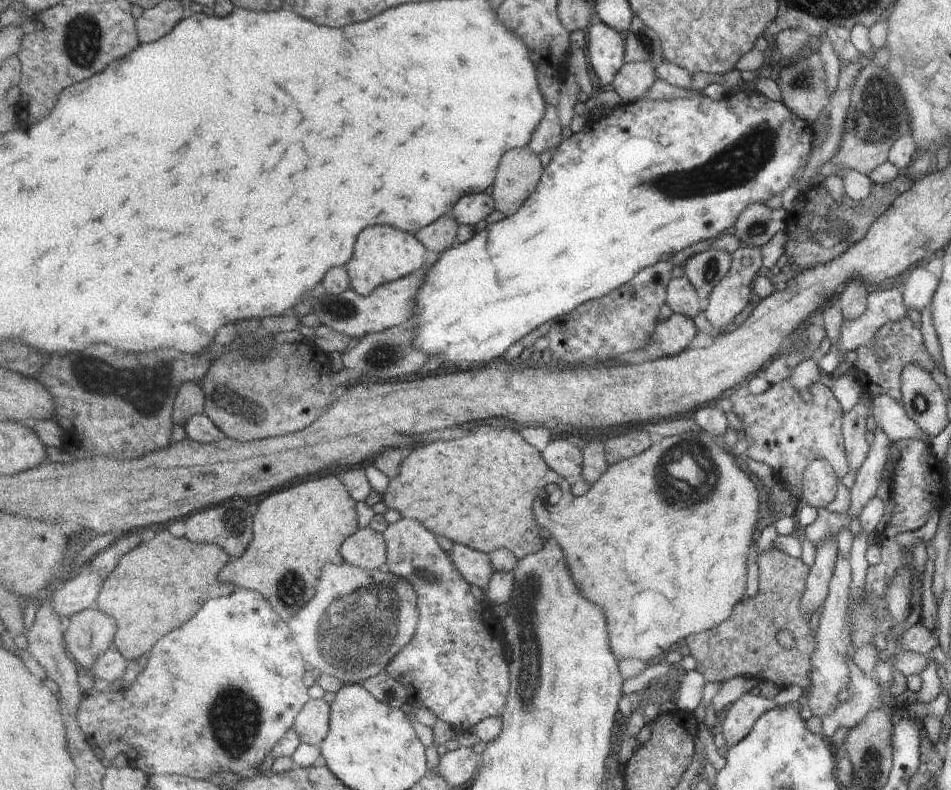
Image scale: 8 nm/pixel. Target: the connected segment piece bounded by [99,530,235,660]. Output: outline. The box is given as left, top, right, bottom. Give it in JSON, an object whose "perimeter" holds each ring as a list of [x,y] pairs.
{"perimeter":[[[169,530],[159,532],[153,542],[141,544],[139,548],[131,550],[129,556],[121,558],[119,568],[106,582],[117,582],[123,592],[129,592],[127,588],[129,582],[141,580],[145,586],[151,586],[149,590],[155,594],[155,602],[115,602],[117,596],[113,594],[113,590],[119,592],[119,586],[107,588],[103,592],[103,602],[99,604],[99,608],[111,614],[119,624],[115,648],[119,649],[121,654],[125,654],[129,660],[137,660],[143,654],[149,654],[165,634],[179,628],[185,620],[193,618],[201,608],[201,602],[209,598],[233,594],[235,585],[219,580],[219,572],[225,568],[227,562],[229,562],[229,554],[221,546],[193,544],[185,538],[175,538]]]}

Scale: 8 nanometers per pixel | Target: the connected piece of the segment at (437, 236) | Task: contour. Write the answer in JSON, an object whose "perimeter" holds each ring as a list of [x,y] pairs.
{"perimeter":[[[448,214],[433,222],[433,224],[422,228],[417,232],[417,240],[425,245],[431,252],[441,254],[457,244],[457,220],[452,214]]]}

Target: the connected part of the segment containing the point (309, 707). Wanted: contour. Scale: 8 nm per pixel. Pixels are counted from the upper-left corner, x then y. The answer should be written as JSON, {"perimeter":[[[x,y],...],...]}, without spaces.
{"perimeter":[[[310,698],[295,723],[295,730],[302,742],[319,747],[330,732],[331,714],[329,701]]]}

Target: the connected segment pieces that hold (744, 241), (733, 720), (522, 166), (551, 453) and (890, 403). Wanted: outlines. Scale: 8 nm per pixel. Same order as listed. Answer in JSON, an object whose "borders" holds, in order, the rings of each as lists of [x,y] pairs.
{"borders":[[[[755,202],[737,216],[732,235],[741,245],[762,247],[773,234],[784,230],[786,218],[784,209],[772,210],[765,203]]],[[[745,692],[729,706],[716,730],[722,734],[728,746],[735,746],[749,734],[763,712],[777,706],[777,698],[767,699]]],[[[527,146],[509,151],[501,161],[492,197],[505,217],[517,214],[537,190],[546,171],[538,155]]],[[[569,440],[551,441],[542,454],[548,465],[557,474],[570,481],[582,478],[584,471],[583,452],[575,444],[571,444]]],[[[880,393],[871,395],[871,415],[890,440],[891,444],[901,438],[915,438],[921,442],[929,443],[929,436],[925,436],[921,429],[909,420],[902,405],[890,396]]]]}

